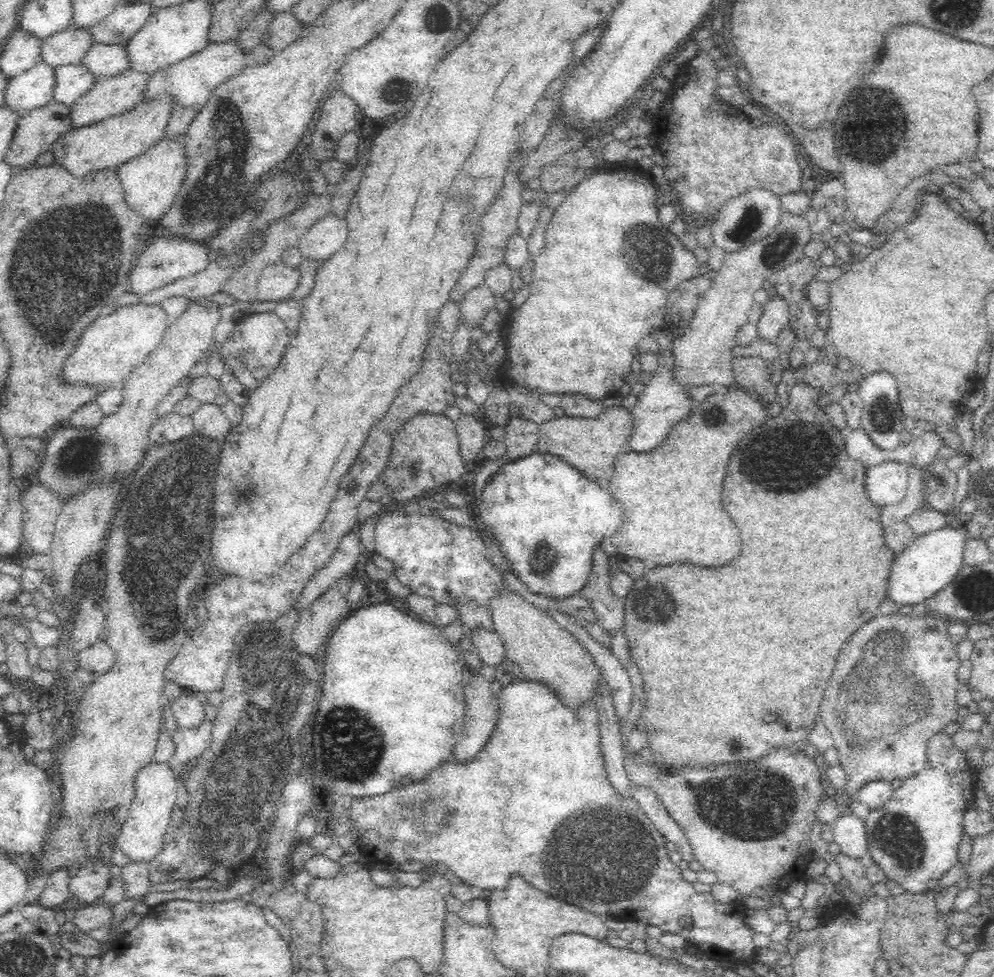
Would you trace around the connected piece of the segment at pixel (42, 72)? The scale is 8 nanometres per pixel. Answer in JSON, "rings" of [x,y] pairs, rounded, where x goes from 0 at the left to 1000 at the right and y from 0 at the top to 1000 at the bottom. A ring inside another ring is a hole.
{"rings":[[[42,60],[28,72],[11,79],[4,105],[26,116],[50,104],[55,90],[56,70]]]}

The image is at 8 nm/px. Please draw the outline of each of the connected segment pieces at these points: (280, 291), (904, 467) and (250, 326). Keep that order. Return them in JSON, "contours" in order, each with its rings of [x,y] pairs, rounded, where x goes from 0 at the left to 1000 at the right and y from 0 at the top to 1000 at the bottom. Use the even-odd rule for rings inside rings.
{"contours":[[[[279,267],[266,274],[259,292],[261,309],[280,310],[291,306],[304,286],[303,276]]],[[[901,472],[873,478],[871,491],[875,512],[886,519],[907,514],[912,503],[914,476]]],[[[275,317],[242,321],[236,328],[233,340],[221,350],[218,356],[221,371],[239,391],[249,398],[257,399],[278,376],[290,352],[290,340],[285,329]]]]}

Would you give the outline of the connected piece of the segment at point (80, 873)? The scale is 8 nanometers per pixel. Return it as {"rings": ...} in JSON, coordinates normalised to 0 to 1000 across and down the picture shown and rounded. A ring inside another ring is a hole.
{"rings":[[[89,884],[78,888],[69,899],[69,914],[80,926],[100,925],[100,921],[114,901],[110,886]]]}

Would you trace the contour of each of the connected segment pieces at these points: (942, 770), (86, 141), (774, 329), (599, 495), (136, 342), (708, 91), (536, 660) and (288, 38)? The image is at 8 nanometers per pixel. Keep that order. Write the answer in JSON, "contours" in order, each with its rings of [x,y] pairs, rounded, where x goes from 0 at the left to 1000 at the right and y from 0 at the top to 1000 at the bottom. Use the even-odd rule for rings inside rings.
{"contours":[[[[947,749],[936,755],[933,759],[930,786],[909,799],[907,805],[901,809],[901,813],[899,813],[897,819],[895,819],[891,825],[885,827],[884,830],[876,830],[875,833],[873,833],[873,836],[868,840],[870,855],[873,859],[872,872],[879,881],[879,884],[881,884],[881,886],[887,890],[887,894],[889,894],[889,900],[902,904],[911,915],[926,915],[926,913],[932,913],[934,911],[934,903],[936,903],[936,901],[945,901],[946,899],[949,899],[951,896],[954,896],[960,887],[965,885],[964,864],[968,862],[968,856],[970,856],[971,853],[970,833],[980,824],[980,813],[982,810],[980,792],[982,792],[982,788],[983,783],[979,783],[971,777],[970,770],[962,766],[957,753]]],[[[165,95],[146,100],[127,116],[72,131],[66,139],[54,145],[51,153],[54,156],[53,162],[66,169],[77,181],[84,181],[91,175],[121,170],[167,140],[169,125],[177,107],[179,99],[175,95]]],[[[779,303],[768,312],[762,330],[763,347],[779,350],[780,344],[794,332],[795,310],[785,303]]],[[[541,462],[506,476],[486,499],[477,523],[487,542],[501,555],[512,585],[531,606],[555,614],[571,614],[581,610],[590,600],[597,580],[597,567],[603,557],[618,548],[626,536],[626,518],[613,502],[600,497],[587,483],[567,475],[558,467]]],[[[142,308],[129,313],[119,313],[117,319],[101,323],[89,336],[85,336],[76,356],[64,371],[64,384],[72,392],[107,392],[119,394],[129,382],[141,373],[163,348],[172,327],[160,311]]],[[[699,59],[687,68],[683,68],[680,78],[676,81],[674,92],[669,97],[668,104],[665,105],[668,110],[666,117],[668,119],[672,117],[670,119],[672,127],[668,131],[670,135],[662,141],[662,144],[670,143],[674,147],[672,158],[680,160],[676,169],[683,174],[682,183],[678,185],[678,202],[683,218],[691,224],[700,222],[713,227],[726,208],[732,205],[732,201],[744,199],[748,194],[748,190],[773,193],[780,200],[806,195],[808,175],[800,162],[799,147],[801,145],[798,145],[797,141],[789,135],[787,127],[776,123],[765,130],[758,129],[755,125],[756,122],[746,112],[736,108],[722,95],[724,86],[720,81],[720,76],[725,68],[699,68],[698,64]],[[678,123],[680,123],[682,135],[676,133]]],[[[509,598],[490,612],[490,621],[496,645],[503,652],[506,670],[520,680],[527,694],[551,697],[573,724],[580,724],[582,719],[596,714],[601,688],[595,669],[584,658],[579,647],[561,638],[553,626],[537,620],[529,610]]],[[[294,8],[288,9],[279,13],[276,23],[266,34],[264,42],[276,51],[283,52],[304,35],[307,26]]]]}

